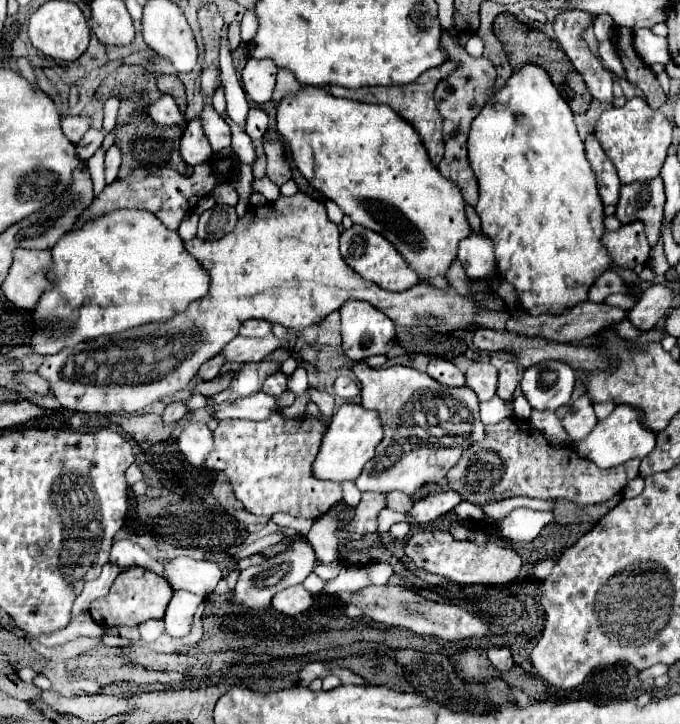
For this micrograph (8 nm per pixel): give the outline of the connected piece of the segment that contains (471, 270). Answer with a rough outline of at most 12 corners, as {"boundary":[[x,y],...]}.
{"boundary":[[472,232],[458,260],[472,280],[496,272],[492,240]]}

